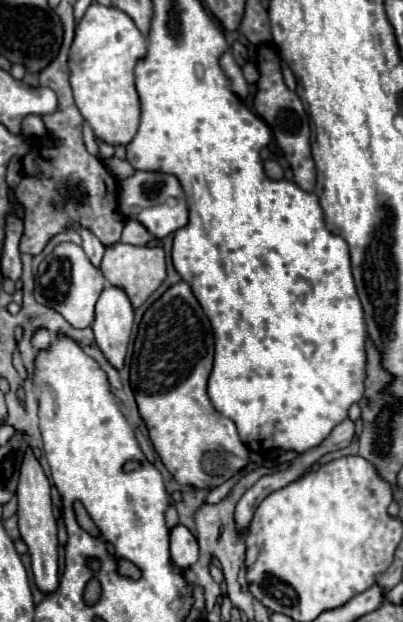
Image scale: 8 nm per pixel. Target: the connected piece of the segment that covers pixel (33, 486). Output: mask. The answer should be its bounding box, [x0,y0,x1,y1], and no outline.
[16,450,60,594]

